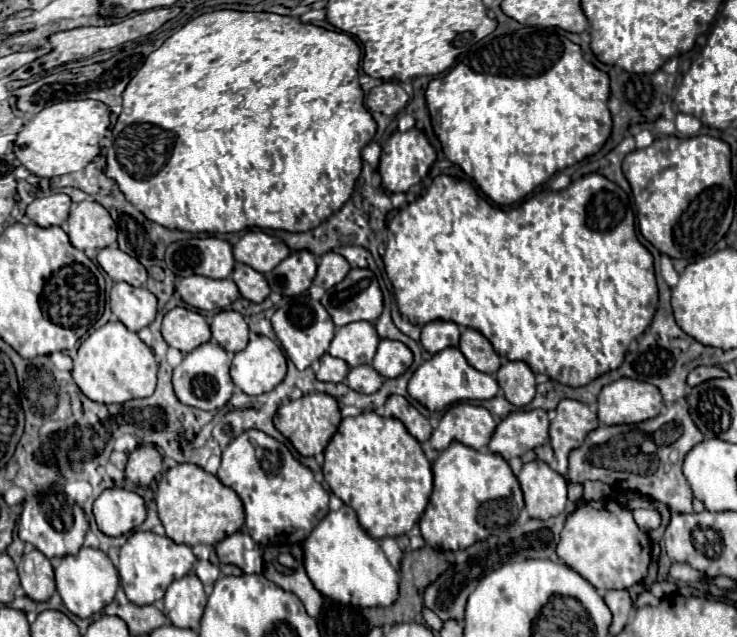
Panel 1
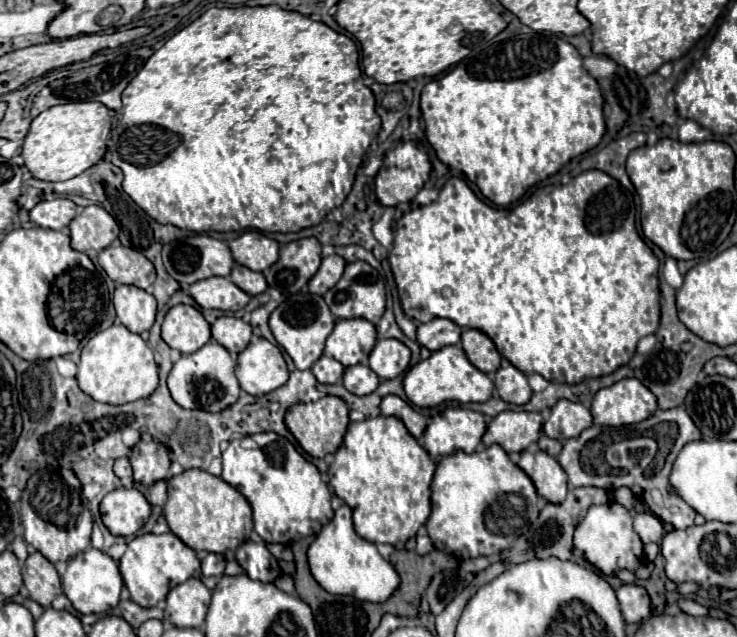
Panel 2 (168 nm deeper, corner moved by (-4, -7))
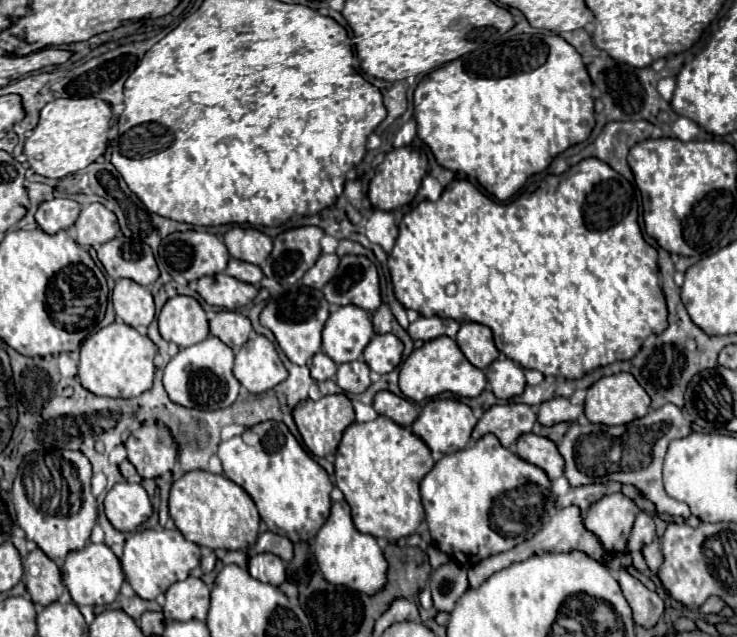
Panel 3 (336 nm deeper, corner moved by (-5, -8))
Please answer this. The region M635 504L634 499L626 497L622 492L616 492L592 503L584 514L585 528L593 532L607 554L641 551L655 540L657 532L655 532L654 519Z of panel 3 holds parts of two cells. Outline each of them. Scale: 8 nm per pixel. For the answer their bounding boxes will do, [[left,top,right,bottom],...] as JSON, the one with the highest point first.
[[584,492,642,554],[626,511,657,552]]

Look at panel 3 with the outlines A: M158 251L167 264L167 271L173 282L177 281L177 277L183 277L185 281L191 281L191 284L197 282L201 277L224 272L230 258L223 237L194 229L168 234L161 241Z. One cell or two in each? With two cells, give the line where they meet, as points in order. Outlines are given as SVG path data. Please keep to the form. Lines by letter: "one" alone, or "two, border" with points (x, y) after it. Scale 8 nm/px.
A: one

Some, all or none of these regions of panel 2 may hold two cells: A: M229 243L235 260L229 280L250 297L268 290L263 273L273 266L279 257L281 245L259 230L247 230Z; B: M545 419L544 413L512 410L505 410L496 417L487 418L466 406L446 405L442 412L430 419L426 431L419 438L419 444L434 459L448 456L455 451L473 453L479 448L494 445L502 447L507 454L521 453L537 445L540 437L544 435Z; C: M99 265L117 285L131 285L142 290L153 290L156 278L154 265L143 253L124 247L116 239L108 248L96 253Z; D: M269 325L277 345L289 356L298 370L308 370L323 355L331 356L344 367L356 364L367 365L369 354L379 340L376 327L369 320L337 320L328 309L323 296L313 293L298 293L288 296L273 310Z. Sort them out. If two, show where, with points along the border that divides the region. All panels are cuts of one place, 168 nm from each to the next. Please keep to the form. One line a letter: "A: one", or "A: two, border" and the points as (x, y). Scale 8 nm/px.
A: two, border (235, 263), (245, 265), (249, 269), (262, 273)
B: two, border (489, 418), (481, 437), (482, 446)
C: one
D: two, border (337, 320), (325, 339), (323, 354)

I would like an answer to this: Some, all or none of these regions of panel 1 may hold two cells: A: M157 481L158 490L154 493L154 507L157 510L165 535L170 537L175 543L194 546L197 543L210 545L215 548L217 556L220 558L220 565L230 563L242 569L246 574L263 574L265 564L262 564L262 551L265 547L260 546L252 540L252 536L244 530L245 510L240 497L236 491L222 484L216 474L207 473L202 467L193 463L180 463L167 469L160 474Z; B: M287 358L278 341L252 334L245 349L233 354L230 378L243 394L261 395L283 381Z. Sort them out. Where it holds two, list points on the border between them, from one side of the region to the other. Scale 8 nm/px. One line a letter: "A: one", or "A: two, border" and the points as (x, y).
A: two, border (243, 529), (226, 536), (215, 547)
B: one

